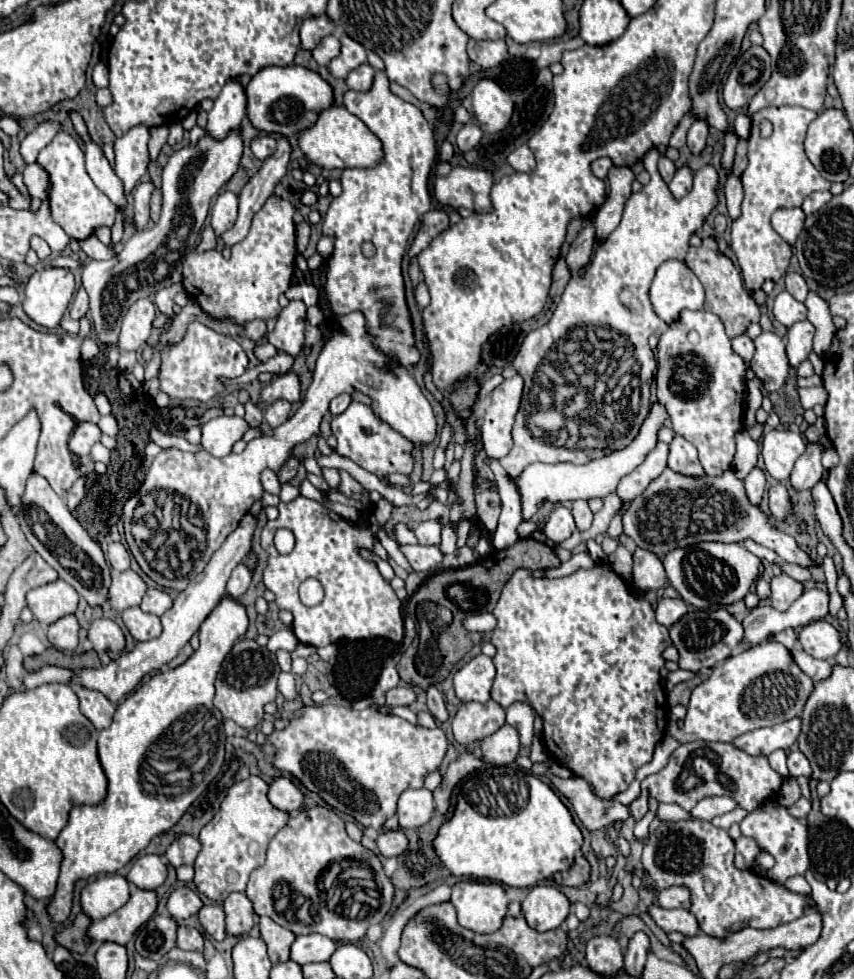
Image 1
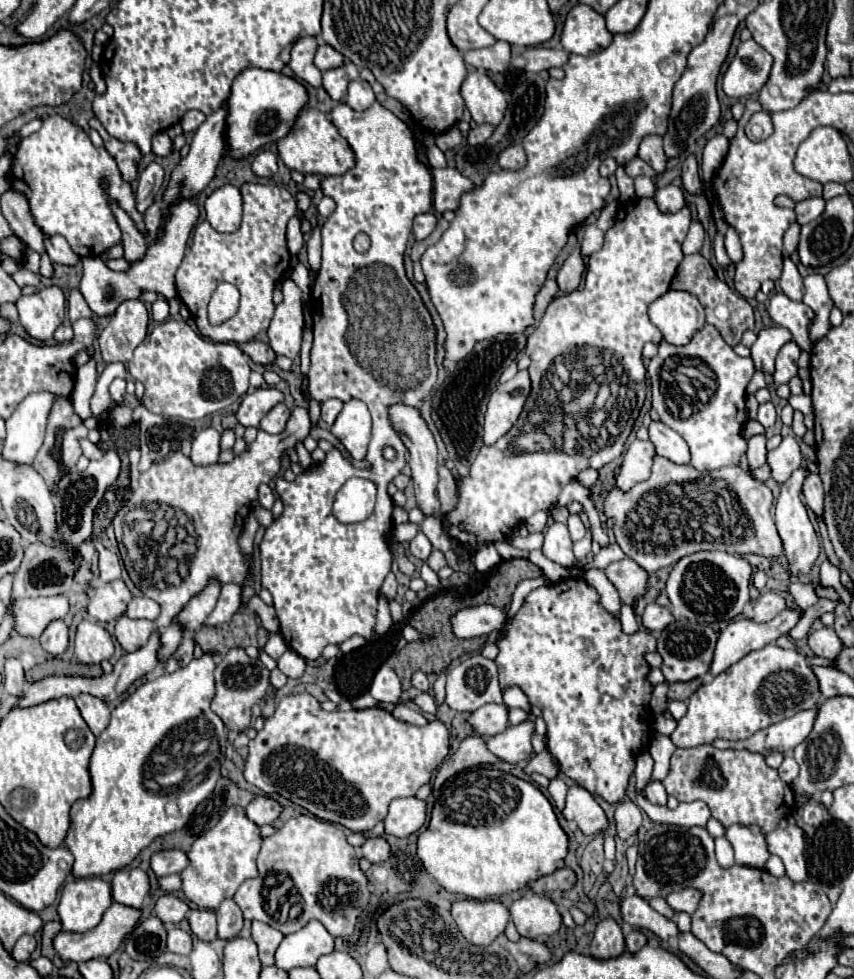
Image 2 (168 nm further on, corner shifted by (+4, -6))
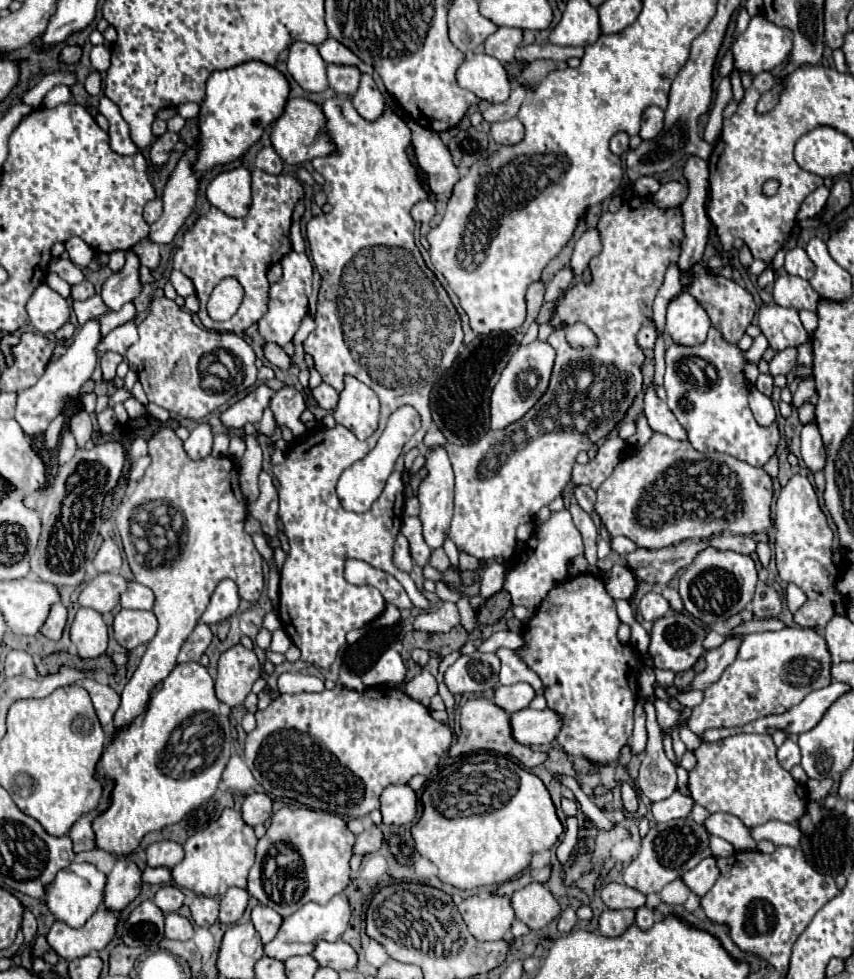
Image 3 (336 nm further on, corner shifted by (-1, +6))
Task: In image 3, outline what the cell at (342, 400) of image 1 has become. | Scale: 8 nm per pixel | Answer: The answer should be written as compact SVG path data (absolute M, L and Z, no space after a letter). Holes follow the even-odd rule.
M321 383L319 387L311 389L311 395L313 395L313 399L317 401L317 405L319 405L321 409L325 409L325 411L333 411L333 409L337 407L339 393L337 393L331 385L327 385L327 383Z

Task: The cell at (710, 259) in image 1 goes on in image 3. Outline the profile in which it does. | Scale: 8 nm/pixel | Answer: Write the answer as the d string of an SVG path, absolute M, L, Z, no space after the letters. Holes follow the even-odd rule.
M695 265L693 277L681 277L681 283L683 283L683 289L687 289L697 299L697 303L707 311L711 325L721 331L723 339L727 339L729 343L739 343L739 339L743 337L745 329L751 325L757 311L751 293L747 293L743 287L739 287L731 279L707 275L707 271L701 265Z

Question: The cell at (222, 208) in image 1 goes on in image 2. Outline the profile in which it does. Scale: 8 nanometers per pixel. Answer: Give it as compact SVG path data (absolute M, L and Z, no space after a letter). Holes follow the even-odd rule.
M234 185L216 189L206 199L206 219L220 233L234 233L242 221L242 197Z

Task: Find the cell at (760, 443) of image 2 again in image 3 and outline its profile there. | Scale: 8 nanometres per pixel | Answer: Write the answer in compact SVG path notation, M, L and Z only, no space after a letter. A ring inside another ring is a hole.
M751 387L749 389L749 407L755 415L755 419L759 421L759 425L771 425L775 421L775 407L771 403L771 399L767 395L763 395L759 389Z

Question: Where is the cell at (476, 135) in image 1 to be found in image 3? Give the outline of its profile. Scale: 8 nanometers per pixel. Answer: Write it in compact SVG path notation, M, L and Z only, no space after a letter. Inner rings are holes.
M519 83L519 85L511 91L511 95L509 95L507 101L495 103L495 105L491 105L487 111L483 111L483 119L485 119L487 123L497 123L497 121L513 119L513 117L516 117L517 113L519 113L519 107L521 107L521 103L525 101L527 93L529 93L527 87L523 87L523 83Z

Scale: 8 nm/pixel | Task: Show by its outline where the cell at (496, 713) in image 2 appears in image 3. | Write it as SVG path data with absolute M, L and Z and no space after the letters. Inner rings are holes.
M515 683L509 687L497 687L495 689L495 703L503 707L507 713L521 711L529 707L529 703L535 699L535 689L529 683Z

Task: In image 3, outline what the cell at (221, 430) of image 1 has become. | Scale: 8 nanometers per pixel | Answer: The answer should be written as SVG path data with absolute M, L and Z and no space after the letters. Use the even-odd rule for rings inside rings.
M207 423L197 425L191 431L191 435L183 441L183 449L189 455L189 459L193 459L193 461L205 459L211 453L211 447L213 447L213 433Z

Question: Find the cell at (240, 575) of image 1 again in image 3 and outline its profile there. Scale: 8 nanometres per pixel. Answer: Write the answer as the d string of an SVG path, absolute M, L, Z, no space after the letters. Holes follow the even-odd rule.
M223 579L213 595L211 595L211 601L205 609L205 613L201 615L201 621L207 623L207 625L213 625L213 623L219 623L227 617L231 617L239 607L239 595L237 595L237 585L231 581L231 579Z

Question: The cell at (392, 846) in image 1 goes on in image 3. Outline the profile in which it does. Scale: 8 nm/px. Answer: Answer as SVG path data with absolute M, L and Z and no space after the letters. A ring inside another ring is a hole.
M371 825L361 835L357 835L355 845L353 845L353 853L355 855L367 855L373 851L379 851L381 845L383 845L383 833L375 825Z

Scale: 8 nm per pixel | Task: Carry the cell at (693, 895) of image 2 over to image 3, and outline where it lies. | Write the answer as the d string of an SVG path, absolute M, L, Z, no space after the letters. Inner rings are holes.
M707 857L707 859L703 859L699 865L695 865L691 871L687 871L687 873L683 875L683 881L687 883L687 887L689 887L695 895L703 897L703 895L713 887L713 883L717 881L717 877L719 877L717 859L715 859L715 857Z

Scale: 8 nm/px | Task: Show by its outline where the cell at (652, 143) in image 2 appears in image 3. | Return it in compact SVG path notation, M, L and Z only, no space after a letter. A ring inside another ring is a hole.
M651 105L645 109L643 117L641 117L641 139L653 139L655 135L659 135L659 131L663 129L663 109Z

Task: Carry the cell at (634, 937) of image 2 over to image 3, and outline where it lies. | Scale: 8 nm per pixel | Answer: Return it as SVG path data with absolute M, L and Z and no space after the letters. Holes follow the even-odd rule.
M639 907L639 909L637 909L635 923L637 923L641 929L649 929L649 927L655 923L655 919L653 919L653 909L649 909L649 907Z

